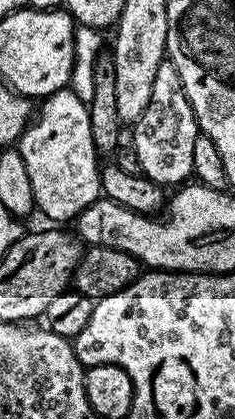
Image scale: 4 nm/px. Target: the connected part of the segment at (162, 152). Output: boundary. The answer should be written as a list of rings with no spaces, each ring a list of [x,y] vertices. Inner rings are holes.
[[[163,60],[156,68],[156,80],[152,83],[152,100],[148,100],[148,108],[144,108],[137,122],[133,123],[132,130],[132,147],[145,177],[163,188],[174,188],[193,175],[192,152],[196,149],[196,140],[200,133],[198,121],[192,112],[192,104],[188,104],[180,72],[176,72],[169,60]]]

